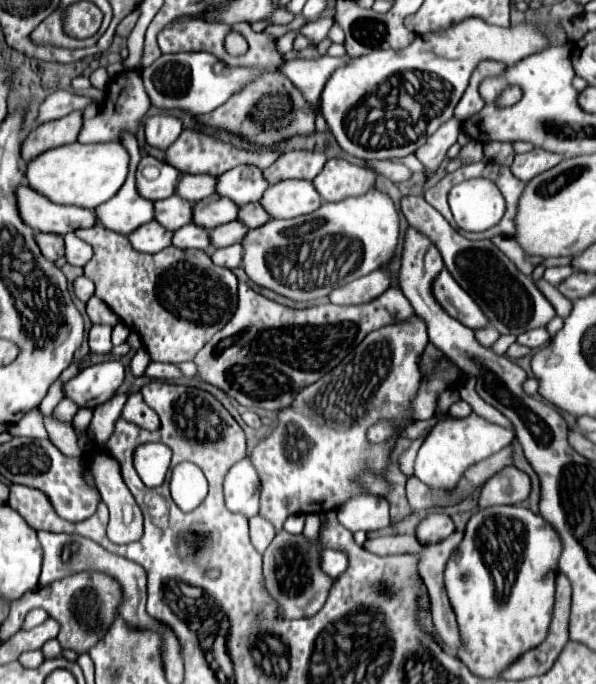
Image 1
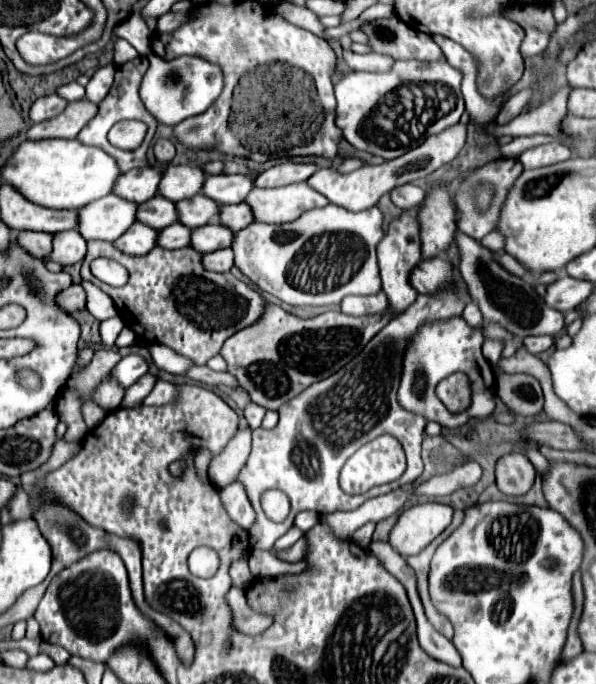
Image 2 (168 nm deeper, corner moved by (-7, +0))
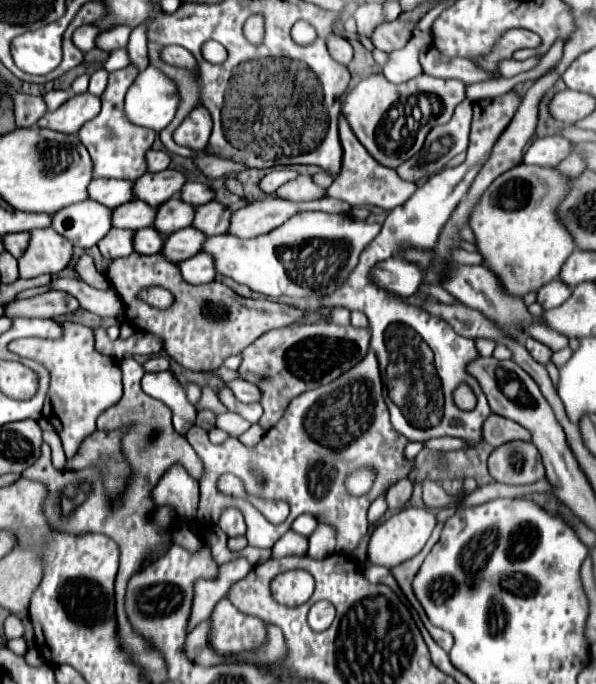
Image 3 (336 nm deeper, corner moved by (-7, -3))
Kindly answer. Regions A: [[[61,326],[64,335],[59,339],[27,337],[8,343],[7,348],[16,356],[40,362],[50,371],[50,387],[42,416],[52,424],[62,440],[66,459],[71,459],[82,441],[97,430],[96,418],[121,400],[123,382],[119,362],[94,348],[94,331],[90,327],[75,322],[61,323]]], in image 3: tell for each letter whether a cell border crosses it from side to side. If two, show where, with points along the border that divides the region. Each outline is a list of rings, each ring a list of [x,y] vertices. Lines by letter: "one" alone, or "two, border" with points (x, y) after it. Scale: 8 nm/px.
A: one

